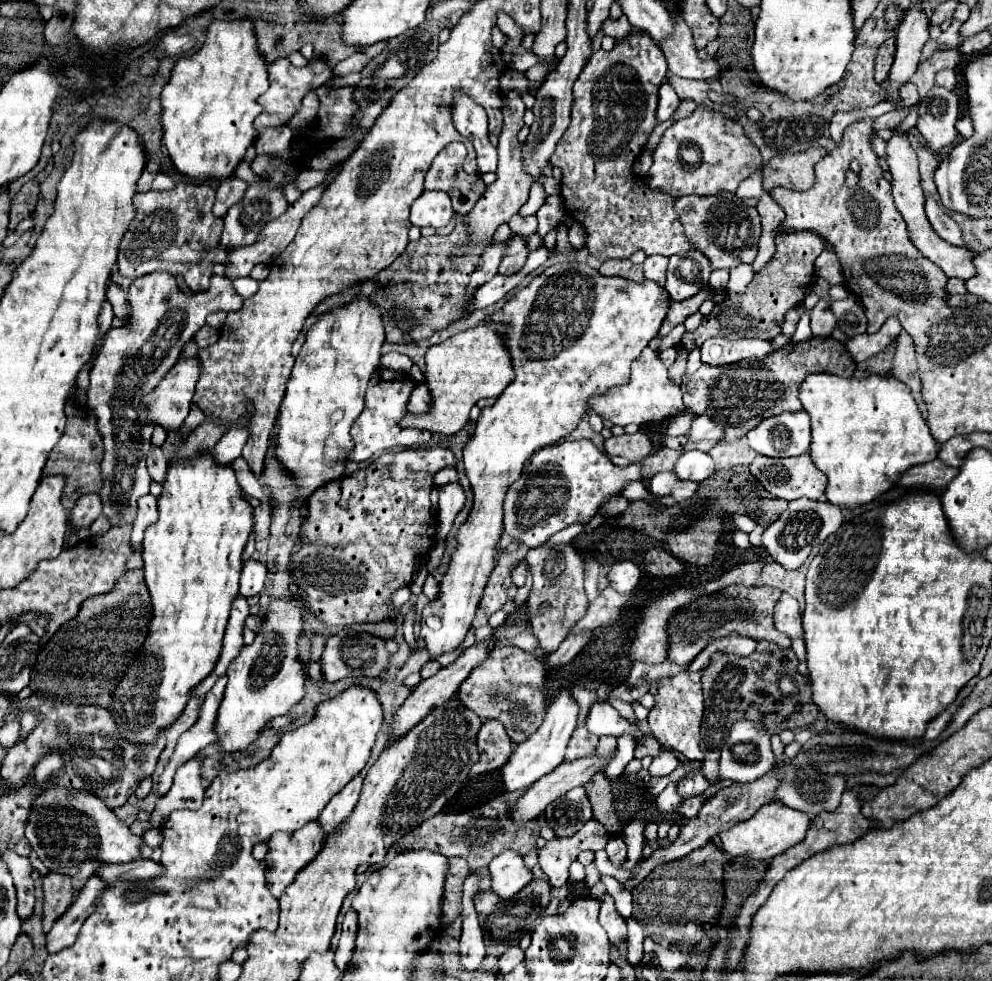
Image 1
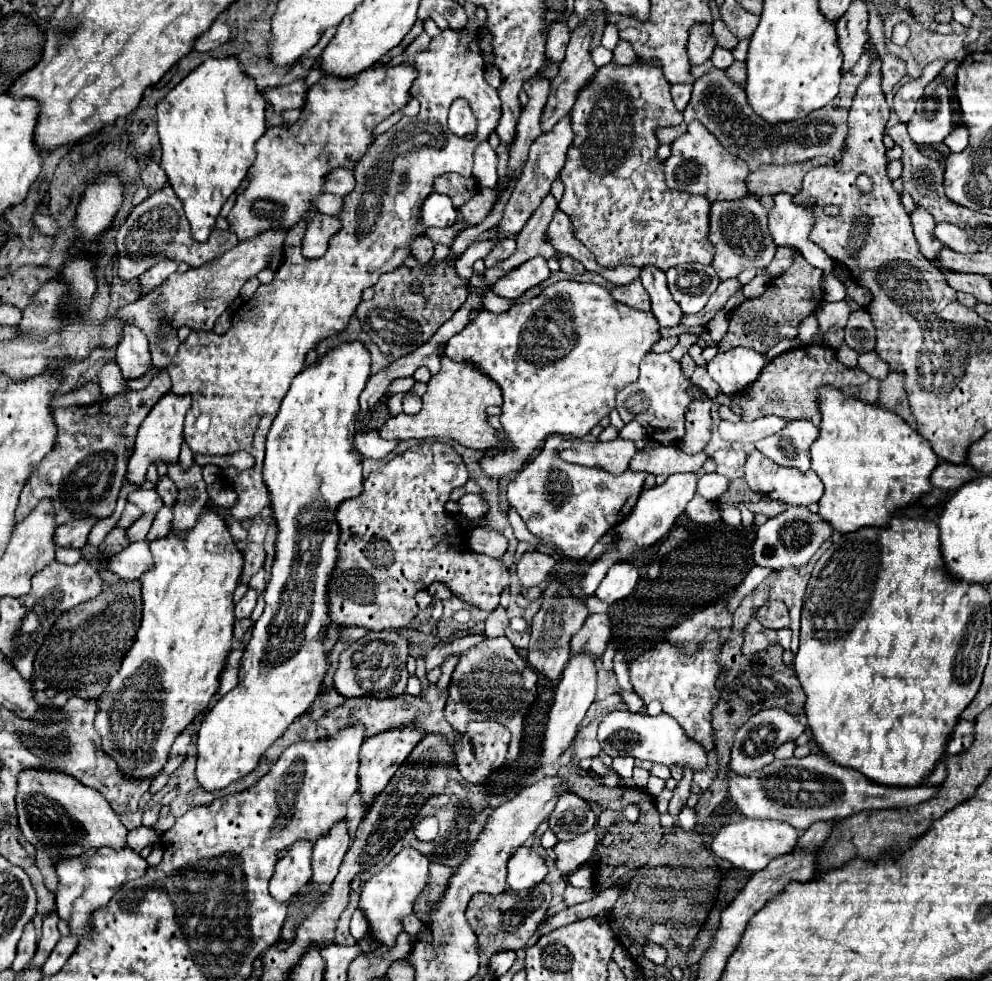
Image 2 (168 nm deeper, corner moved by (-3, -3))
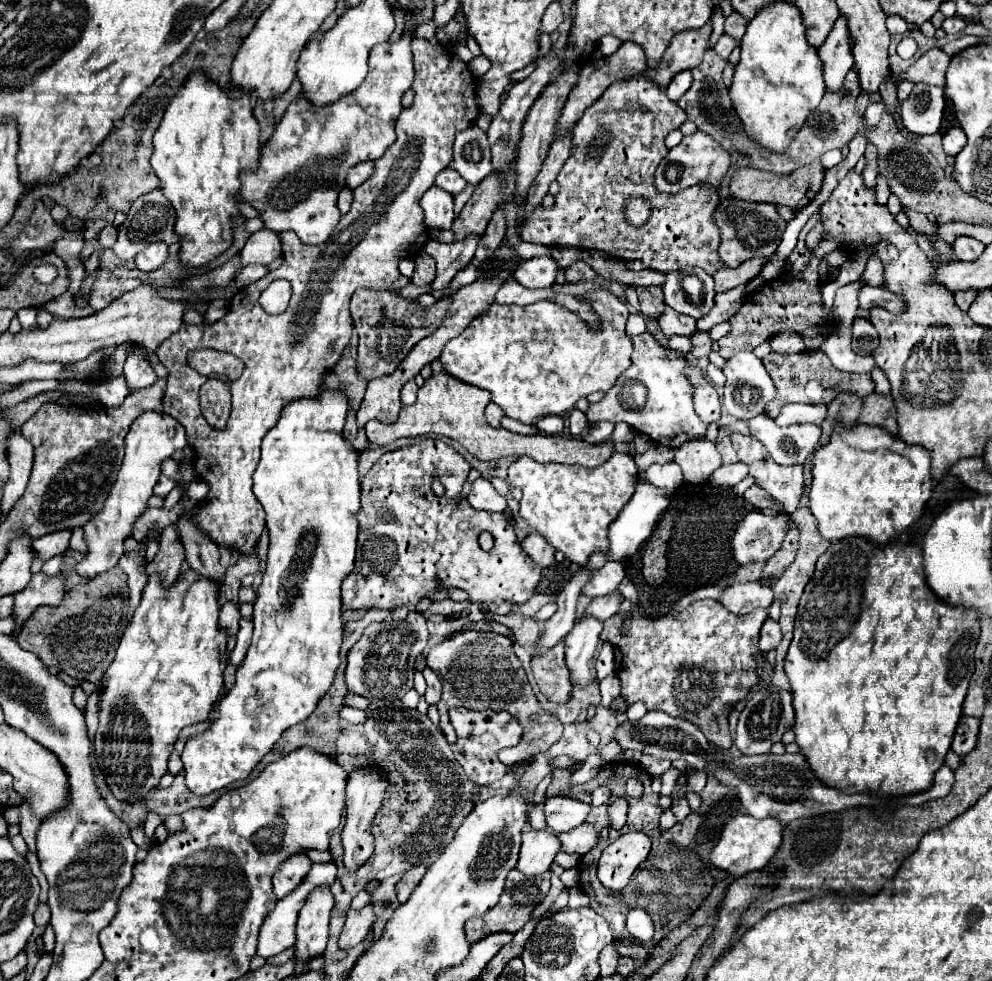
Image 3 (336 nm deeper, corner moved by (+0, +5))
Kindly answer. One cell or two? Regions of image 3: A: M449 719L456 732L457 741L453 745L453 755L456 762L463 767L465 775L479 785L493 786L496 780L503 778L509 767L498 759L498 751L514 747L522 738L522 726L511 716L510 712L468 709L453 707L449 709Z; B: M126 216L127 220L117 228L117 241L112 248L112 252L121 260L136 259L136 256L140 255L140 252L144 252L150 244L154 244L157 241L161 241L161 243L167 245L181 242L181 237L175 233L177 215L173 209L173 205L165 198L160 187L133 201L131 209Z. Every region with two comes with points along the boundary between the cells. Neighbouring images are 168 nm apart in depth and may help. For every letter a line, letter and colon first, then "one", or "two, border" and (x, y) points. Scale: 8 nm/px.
A: one
B: one

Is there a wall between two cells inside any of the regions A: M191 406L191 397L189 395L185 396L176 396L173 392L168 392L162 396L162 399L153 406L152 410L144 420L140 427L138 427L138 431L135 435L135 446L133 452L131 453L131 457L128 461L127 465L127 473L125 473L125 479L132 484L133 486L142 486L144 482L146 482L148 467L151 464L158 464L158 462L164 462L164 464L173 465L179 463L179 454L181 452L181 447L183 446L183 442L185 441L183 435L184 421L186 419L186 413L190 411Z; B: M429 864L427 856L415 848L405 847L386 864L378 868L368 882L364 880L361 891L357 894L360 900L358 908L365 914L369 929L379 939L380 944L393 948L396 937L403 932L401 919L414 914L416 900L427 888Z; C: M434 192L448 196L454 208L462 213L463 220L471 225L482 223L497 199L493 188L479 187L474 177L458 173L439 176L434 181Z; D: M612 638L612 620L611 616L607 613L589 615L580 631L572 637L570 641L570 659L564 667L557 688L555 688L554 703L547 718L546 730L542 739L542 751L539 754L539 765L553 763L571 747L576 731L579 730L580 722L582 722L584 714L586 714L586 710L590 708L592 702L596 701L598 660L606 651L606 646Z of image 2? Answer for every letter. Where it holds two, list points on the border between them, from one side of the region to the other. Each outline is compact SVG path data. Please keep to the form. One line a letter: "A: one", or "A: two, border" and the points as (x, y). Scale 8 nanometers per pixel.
A: one
B: one
C: two, border (479, 187), (469, 199), (458, 210)
D: two, border (571, 653), (587, 651), (598, 658)

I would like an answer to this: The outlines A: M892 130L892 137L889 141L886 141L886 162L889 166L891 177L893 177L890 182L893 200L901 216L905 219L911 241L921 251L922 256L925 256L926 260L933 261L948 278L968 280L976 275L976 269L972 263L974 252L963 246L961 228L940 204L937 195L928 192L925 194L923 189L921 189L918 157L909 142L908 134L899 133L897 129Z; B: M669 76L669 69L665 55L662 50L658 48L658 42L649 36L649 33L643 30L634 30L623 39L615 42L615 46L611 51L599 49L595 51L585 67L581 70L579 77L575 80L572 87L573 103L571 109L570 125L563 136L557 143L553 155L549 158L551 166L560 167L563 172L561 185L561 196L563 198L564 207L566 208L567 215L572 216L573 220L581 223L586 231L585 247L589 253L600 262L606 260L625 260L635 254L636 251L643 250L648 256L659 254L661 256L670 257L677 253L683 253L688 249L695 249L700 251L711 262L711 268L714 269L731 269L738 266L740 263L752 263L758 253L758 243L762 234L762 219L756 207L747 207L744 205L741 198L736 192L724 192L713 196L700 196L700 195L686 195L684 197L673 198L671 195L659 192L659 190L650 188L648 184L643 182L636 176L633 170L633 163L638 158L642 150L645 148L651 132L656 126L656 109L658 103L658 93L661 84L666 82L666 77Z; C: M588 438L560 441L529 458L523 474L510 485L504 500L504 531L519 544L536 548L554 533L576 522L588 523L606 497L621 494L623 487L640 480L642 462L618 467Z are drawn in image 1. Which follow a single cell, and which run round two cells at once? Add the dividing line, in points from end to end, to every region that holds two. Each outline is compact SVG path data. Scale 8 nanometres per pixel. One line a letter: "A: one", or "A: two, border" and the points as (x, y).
A: two, border (926, 194), (924, 196), (923, 208), (930, 226), (942, 238), (952, 244), (962, 246)
B: two, border (676, 198), (673, 202), (673, 210), (680, 222), (684, 236), (692, 247)
C: one

